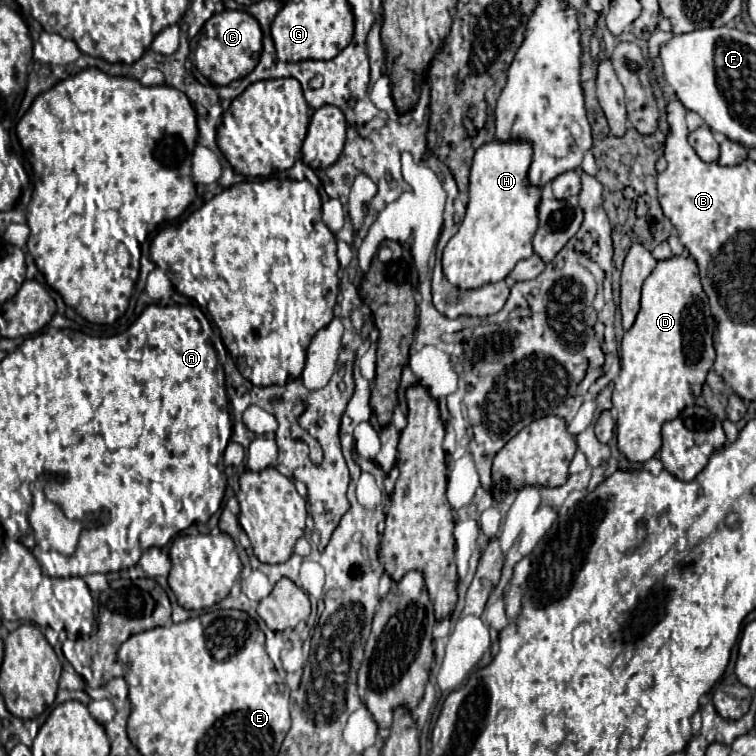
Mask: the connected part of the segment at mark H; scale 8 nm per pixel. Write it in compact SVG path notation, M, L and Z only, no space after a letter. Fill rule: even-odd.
M491 141L485 143L481 149L477 149L471 165L471 177L469 177L469 203L465 219L459 227L459 231L451 237L443 251L443 275L451 285L457 289L477 289L487 283L503 281L517 261L529 259L533 255L533 233L537 231L537 201L541 199L541 189L527 183L527 169L531 161L531 145L523 141Z

